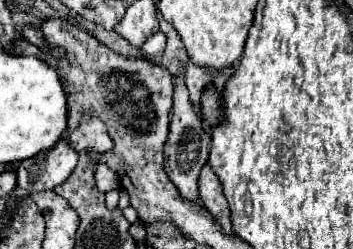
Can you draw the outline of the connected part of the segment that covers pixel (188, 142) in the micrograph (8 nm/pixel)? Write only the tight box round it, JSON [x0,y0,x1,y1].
[164,69,212,203]

